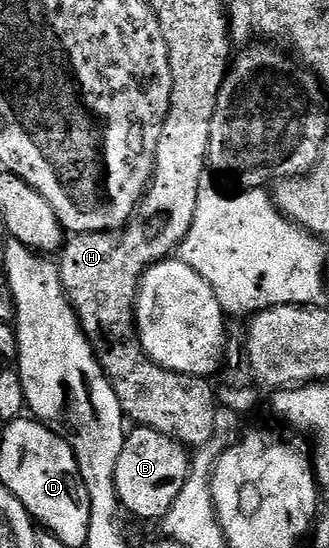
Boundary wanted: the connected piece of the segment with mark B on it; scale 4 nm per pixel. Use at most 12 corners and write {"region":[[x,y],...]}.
{"region":[[126,433],[115,472],[121,507],[161,521],[188,482],[186,445]]}

